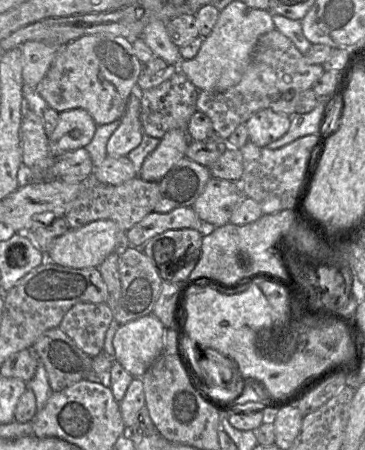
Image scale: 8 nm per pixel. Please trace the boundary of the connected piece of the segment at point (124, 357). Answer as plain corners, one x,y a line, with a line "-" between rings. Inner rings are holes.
153,314
120,325
113,338
114,360
133,377
141,377
164,352
166,329

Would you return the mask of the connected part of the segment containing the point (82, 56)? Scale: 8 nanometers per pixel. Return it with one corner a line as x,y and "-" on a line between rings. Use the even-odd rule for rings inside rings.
110,33
83,35
60,48
36,90
41,102
57,112
81,108
92,116
97,125
104,125
121,119
131,90
141,73
141,62
136,57
130,40

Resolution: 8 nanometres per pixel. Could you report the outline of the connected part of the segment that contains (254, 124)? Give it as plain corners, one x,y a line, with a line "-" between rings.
262,109
245,122
248,139
259,147
267,147
286,134
290,127
290,116
271,109

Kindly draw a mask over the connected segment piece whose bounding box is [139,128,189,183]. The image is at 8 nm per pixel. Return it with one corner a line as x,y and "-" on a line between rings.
169,130
156,149
145,158
139,177
147,182
159,183
185,157
188,145
189,137
185,130

